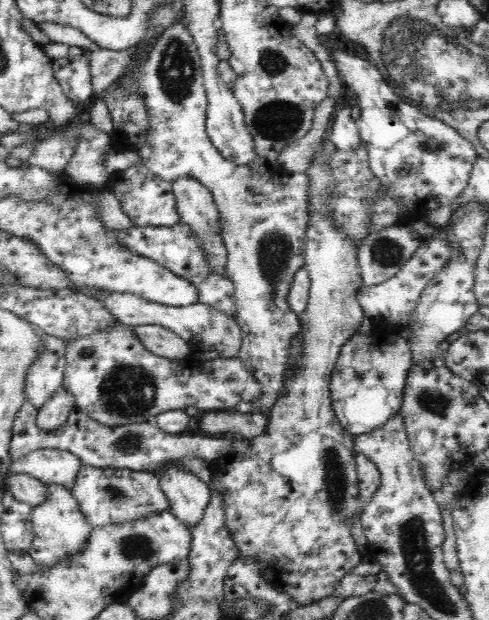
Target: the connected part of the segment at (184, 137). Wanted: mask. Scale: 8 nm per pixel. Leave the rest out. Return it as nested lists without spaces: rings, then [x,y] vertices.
[[[176,21],[161,33],[147,62],[139,67],[139,74],[125,74],[118,90],[120,93],[130,91],[129,88],[138,83],[136,91],[142,91],[146,103],[144,108],[148,109],[146,142],[140,146],[138,152],[141,164],[168,182],[180,177],[192,177],[212,192],[221,216],[222,237],[228,251],[227,275],[234,283],[234,319],[240,325],[242,335],[239,357],[262,389],[262,396],[256,402],[240,402],[234,408],[242,413],[268,414],[284,386],[283,376],[289,353],[287,350],[292,337],[302,331],[300,314],[294,312],[287,303],[287,292],[295,272],[305,267],[304,244],[309,218],[310,179],[306,174],[288,172],[286,169],[281,177],[278,174],[263,176],[248,165],[240,167],[239,164],[226,160],[218,152],[206,131],[207,94],[201,64],[198,48],[193,44],[193,36],[185,22]]]

